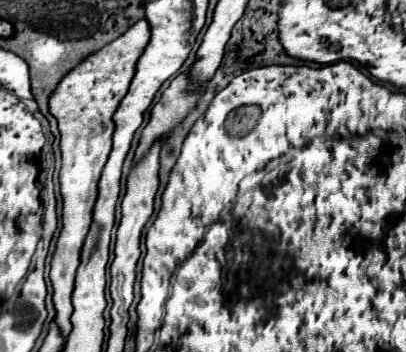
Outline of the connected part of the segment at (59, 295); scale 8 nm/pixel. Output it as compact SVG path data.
M139 20L123 36L83 58L83 62L77 64L75 70L69 70L69 74L61 78L61 82L49 96L49 112L59 122L61 152L63 152L61 174L59 174L61 196L63 196L63 228L57 238L57 248L51 260L51 282L53 282L53 304L57 310L55 322L61 326L65 334L71 332L69 318L73 312L71 306L73 280L79 266L81 246L91 226L91 214L97 200L97 182L111 152L111 136L115 130L113 112L117 110L119 102L129 90L135 64L143 54L149 36L151 32L147 20Z

